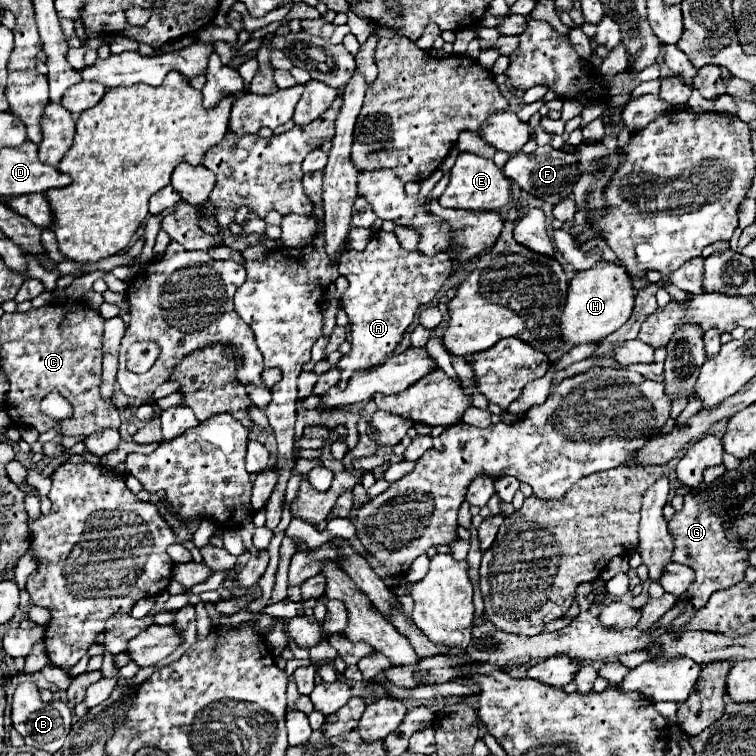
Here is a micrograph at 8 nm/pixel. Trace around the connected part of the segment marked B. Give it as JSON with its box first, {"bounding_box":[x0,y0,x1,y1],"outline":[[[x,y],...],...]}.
{"bounding_box":[12,682,72,754],"outline":[[[24,682],[14,692],[12,724],[24,736],[24,740],[26,740],[28,746],[40,748],[40,750],[46,750],[46,752],[54,754],[58,748],[62,748],[62,744],[64,744],[64,740],[66,740],[66,736],[70,732],[70,726],[72,726],[72,710],[70,710],[68,704],[64,704],[60,700],[42,702],[36,684]]]}

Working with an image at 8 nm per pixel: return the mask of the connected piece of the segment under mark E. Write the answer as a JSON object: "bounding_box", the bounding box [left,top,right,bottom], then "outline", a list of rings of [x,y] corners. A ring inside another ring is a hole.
{"bounding_box":[438,152,510,210],"outline":[[[462,152],[450,170],[450,182],[444,194],[438,198],[444,208],[464,208],[464,210],[496,210],[510,200],[510,182],[494,160],[486,160],[472,152]]]}

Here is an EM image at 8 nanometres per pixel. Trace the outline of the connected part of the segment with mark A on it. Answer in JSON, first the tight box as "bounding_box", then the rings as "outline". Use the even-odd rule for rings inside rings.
{"bounding_box":[338,232,452,384],"outline":[[[382,232],[380,236],[374,236],[368,246],[358,252],[352,248],[346,248],[338,260],[338,270],[340,274],[348,280],[348,290],[342,296],[342,308],[350,318],[350,334],[352,334],[352,350],[342,356],[338,362],[338,368],[342,370],[340,382],[346,384],[346,380],[356,372],[356,370],[366,370],[372,366],[378,366],[384,362],[384,358],[396,348],[396,344],[402,340],[404,330],[414,322],[414,316],[420,306],[428,304],[434,300],[434,296],[440,292],[444,286],[446,278],[452,274],[452,262],[446,252],[438,252],[438,256],[422,256],[418,250],[404,250],[396,238],[394,232]]]}

